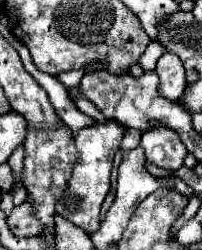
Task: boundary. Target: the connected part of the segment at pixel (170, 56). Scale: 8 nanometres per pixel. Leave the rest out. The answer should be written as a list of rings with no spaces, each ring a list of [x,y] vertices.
[[[166,51],[158,59],[156,73],[160,77],[160,87],[158,87],[160,95],[170,99],[170,101],[178,101],[182,97],[182,91],[186,89],[184,67],[182,67],[182,61],[178,59],[178,55]]]

